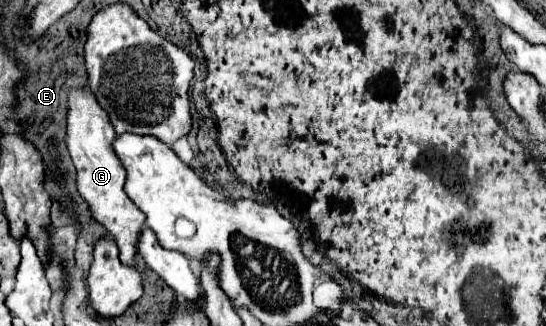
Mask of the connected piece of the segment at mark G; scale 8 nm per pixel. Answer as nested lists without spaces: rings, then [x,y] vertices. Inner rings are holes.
[[[84,87],[80,91],[70,91],[68,99],[70,99],[70,111],[68,111],[66,145],[72,155],[76,175],[78,175],[76,189],[82,195],[82,199],[88,203],[92,219],[98,221],[100,225],[104,225],[108,235],[114,237],[114,241],[120,249],[120,261],[124,261],[124,265],[136,267],[138,241],[140,241],[140,233],[144,229],[144,213],[124,193],[126,169],[112,147],[112,143],[116,139],[114,127],[106,115],[106,111],[102,111],[102,107],[94,101],[92,91],[88,87]]]

